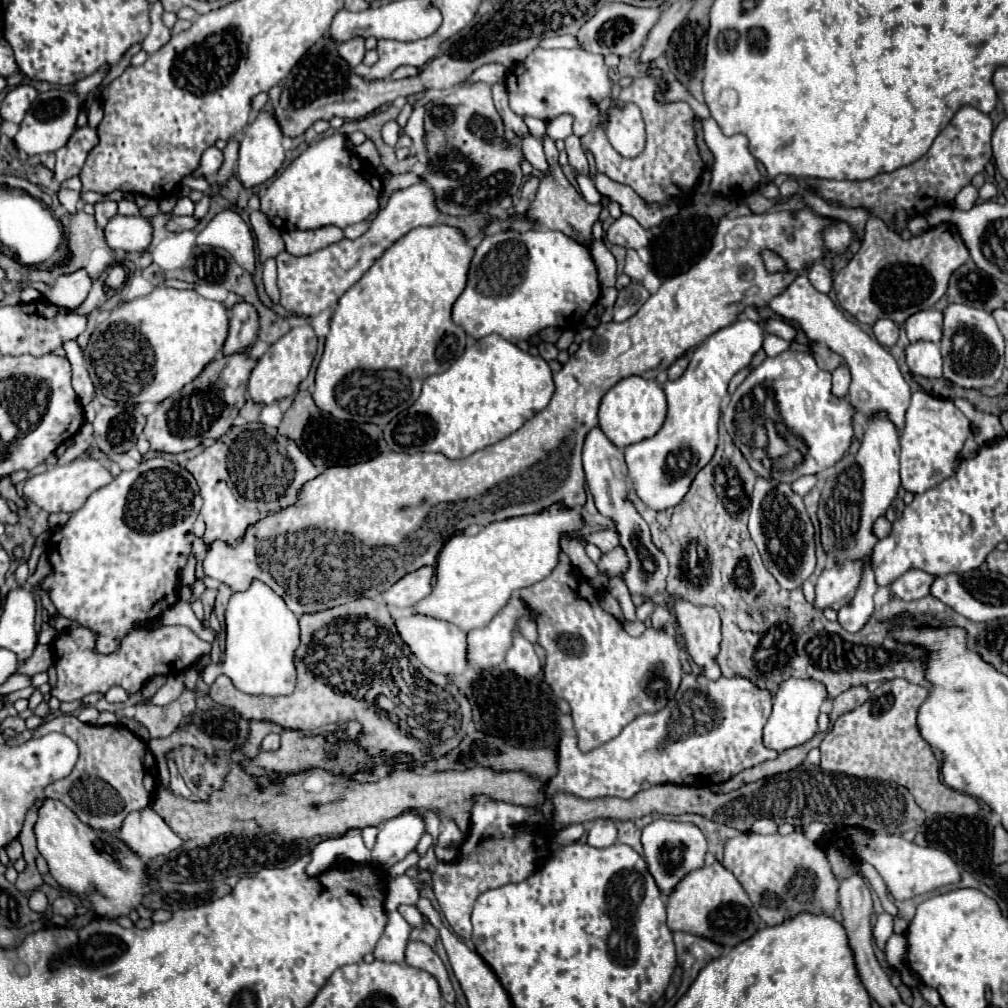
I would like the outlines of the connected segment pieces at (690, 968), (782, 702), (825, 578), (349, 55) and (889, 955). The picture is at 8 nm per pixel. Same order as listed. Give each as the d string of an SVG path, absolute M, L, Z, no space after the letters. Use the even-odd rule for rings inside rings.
M675 932L673 938L677 950L677 964L683 968L683 980L695 980L701 968L705 968L711 960L723 954L721 946L687 932Z
M793 678L793 680L787 680L785 684L781 684L781 688L773 700L773 712L763 730L763 744L771 750L783 752L783 750L795 748L795 746L811 740L813 734L817 732L817 716L819 716L819 708L825 702L825 698L827 698L825 686L817 684L815 680Z
M849 564L849 568L833 568L833 566L825 568L815 584L813 606L817 610L843 608L853 598L859 578L861 578L859 564Z
M357 38L357 40L349 40L349 42L345 42L345 44L339 46L339 56L341 56L351 68L355 68L357 64L363 62L363 56L365 56L365 44L363 44L363 42L365 42L365 40Z
M893 934L889 940L887 940L887 950L885 950L885 962L889 962L889 966L897 968L897 970L903 970L905 964L905 936L903 934Z

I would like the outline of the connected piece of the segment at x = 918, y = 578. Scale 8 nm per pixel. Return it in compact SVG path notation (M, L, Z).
M909 570L903 576L899 576L889 586L889 590L895 598L901 598L905 602L925 598L929 594L929 574L921 570Z

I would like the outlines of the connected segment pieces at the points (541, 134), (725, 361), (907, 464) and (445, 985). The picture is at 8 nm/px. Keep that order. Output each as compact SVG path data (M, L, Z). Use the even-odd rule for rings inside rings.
M524 116L523 119L527 127L529 128L529 131L535 138L540 139L540 140L545 138L546 136L545 122L539 119L533 118L533 117L529 117L529 116Z
M737 320L695 348L691 362L681 378L667 380L663 384L667 396L667 418L663 428L647 440L625 448L625 460L629 466L629 478L637 496L653 510L665 510L681 502L689 490L689 480L713 458L718 443L718 424L722 400L728 394L729 380L749 366L753 356L761 350L765 330L749 320Z
M923 390L913 392L911 406L909 406L905 418L907 418L905 428L901 432L901 486L911 494L923 494L929 488L935 488L937 484L941 484L943 480L947 480L949 476L955 474L959 452L961 452L967 436L971 434L971 422L951 400L931 396Z
M409 942L407 950L405 950L405 960L409 966L425 970L437 980L437 984L441 988L441 996L445 1002L449 1002L449 1004L455 1002L455 992L453 992L447 968L431 946L427 946L423 942Z

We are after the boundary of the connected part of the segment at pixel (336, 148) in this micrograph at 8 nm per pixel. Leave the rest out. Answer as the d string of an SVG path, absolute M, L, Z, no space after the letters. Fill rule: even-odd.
M335 132L327 138L321 138L313 142L305 152L301 152L287 168L281 170L281 174L275 176L275 180L269 184L261 198L261 212L269 218L269 222L279 230L313 230L325 224L335 224L339 228L345 228L347 224L357 224L367 220L371 214L379 210L379 194L383 190L381 176L365 164L361 158L357 158L351 150L345 146L345 136L341 132Z

